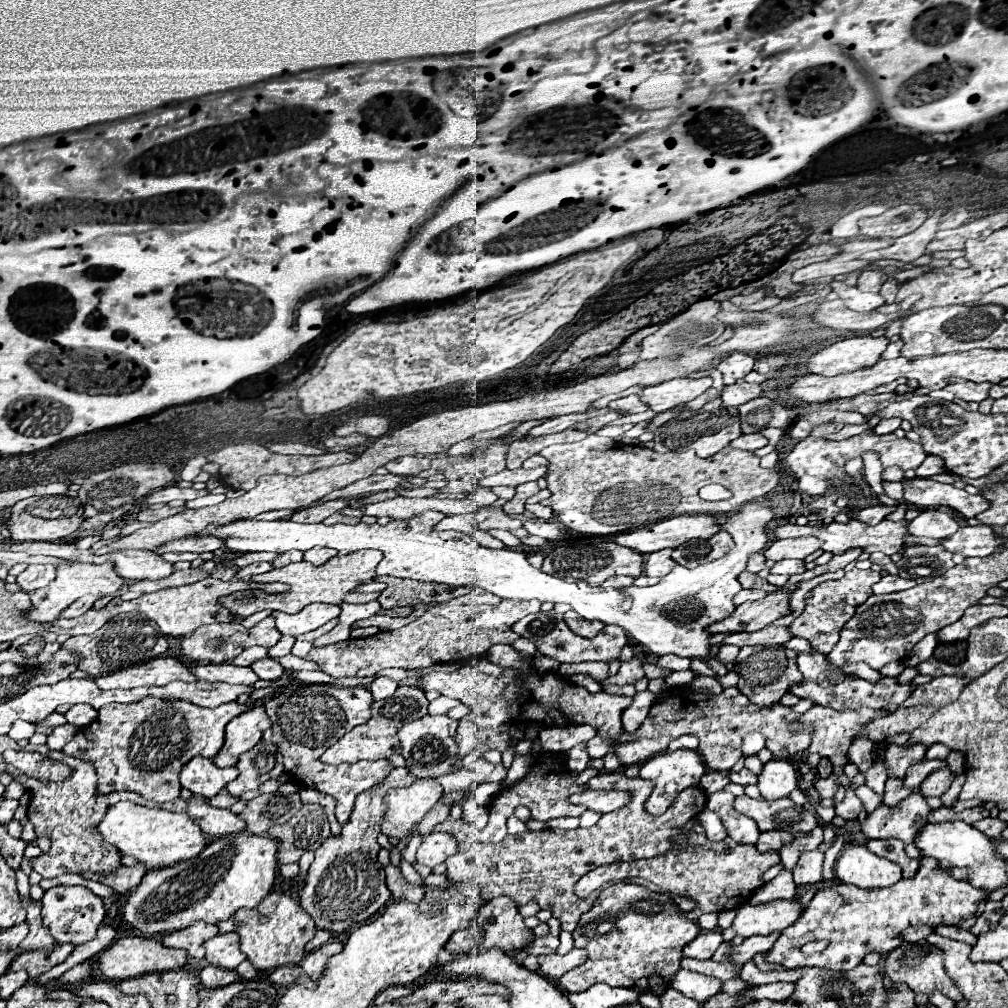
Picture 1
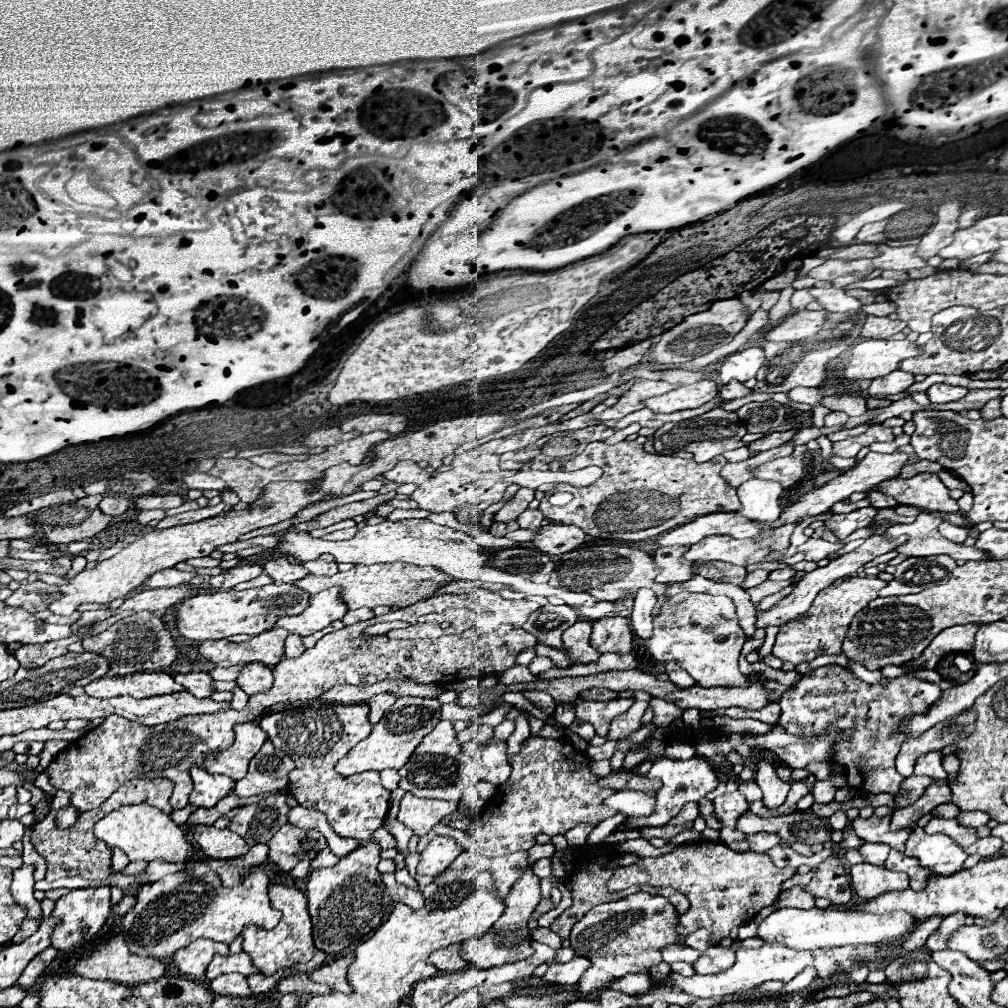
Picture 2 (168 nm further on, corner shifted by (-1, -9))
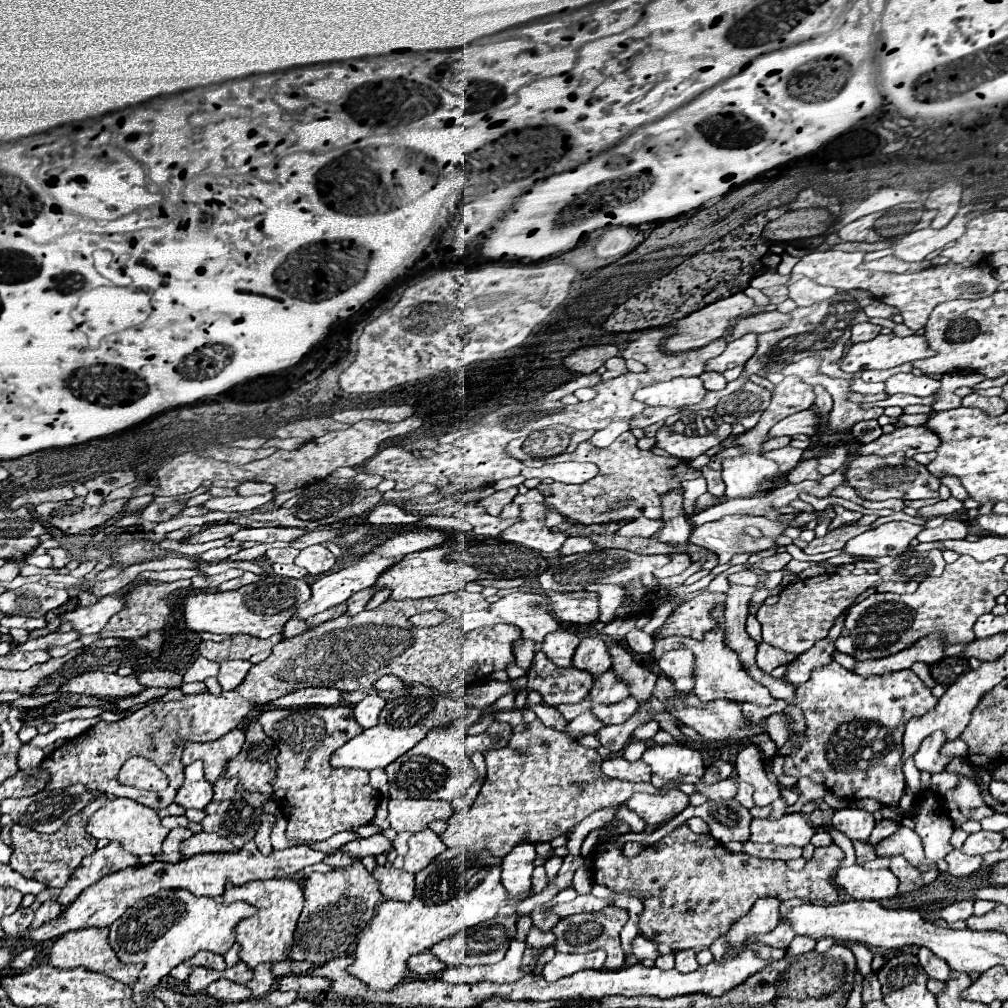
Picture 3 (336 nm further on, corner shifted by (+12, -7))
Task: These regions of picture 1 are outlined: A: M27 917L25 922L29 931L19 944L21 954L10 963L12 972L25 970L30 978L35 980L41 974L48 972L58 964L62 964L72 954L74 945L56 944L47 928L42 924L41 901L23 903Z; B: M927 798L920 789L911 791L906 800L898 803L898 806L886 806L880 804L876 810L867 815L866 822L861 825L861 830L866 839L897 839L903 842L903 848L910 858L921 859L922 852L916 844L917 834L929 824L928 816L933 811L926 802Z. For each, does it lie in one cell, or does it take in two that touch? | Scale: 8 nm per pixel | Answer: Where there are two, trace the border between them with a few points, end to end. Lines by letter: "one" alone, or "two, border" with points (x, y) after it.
A: two, border (57, 944), (50, 950), (37, 947), (32, 950), (21, 951)
B: one

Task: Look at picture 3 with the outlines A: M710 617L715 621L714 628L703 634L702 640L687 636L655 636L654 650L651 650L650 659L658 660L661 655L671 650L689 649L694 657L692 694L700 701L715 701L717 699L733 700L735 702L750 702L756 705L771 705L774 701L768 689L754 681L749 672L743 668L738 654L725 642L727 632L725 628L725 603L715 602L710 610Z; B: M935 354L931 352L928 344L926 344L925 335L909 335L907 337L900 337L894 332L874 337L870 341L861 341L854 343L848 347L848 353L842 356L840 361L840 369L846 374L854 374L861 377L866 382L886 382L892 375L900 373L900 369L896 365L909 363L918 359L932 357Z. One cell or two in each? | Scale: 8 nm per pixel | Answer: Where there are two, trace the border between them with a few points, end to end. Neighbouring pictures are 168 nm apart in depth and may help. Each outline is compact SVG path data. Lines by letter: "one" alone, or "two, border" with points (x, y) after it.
A: one
B: two, border (895, 367), (867, 369), (857, 374)

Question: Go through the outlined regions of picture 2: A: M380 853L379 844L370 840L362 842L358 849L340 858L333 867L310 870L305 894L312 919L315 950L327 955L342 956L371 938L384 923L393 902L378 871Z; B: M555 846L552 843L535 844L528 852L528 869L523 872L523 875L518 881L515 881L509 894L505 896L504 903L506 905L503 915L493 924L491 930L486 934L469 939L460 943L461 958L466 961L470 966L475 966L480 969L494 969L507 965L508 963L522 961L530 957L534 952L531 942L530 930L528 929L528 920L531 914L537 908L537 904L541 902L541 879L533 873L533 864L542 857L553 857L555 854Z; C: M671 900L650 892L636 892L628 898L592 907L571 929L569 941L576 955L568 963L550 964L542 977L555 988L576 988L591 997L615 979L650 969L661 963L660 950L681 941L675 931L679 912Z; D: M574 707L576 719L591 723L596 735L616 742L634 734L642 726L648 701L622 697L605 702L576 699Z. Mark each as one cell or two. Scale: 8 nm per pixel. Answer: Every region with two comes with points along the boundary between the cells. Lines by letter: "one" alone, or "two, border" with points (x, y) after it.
A: one
B: one
C: two, border (576, 955), (586, 956), (590, 960), (590, 964), (582, 973), (575, 986)
D: two, border (635, 700), (626, 710), (610, 721), (606, 736)

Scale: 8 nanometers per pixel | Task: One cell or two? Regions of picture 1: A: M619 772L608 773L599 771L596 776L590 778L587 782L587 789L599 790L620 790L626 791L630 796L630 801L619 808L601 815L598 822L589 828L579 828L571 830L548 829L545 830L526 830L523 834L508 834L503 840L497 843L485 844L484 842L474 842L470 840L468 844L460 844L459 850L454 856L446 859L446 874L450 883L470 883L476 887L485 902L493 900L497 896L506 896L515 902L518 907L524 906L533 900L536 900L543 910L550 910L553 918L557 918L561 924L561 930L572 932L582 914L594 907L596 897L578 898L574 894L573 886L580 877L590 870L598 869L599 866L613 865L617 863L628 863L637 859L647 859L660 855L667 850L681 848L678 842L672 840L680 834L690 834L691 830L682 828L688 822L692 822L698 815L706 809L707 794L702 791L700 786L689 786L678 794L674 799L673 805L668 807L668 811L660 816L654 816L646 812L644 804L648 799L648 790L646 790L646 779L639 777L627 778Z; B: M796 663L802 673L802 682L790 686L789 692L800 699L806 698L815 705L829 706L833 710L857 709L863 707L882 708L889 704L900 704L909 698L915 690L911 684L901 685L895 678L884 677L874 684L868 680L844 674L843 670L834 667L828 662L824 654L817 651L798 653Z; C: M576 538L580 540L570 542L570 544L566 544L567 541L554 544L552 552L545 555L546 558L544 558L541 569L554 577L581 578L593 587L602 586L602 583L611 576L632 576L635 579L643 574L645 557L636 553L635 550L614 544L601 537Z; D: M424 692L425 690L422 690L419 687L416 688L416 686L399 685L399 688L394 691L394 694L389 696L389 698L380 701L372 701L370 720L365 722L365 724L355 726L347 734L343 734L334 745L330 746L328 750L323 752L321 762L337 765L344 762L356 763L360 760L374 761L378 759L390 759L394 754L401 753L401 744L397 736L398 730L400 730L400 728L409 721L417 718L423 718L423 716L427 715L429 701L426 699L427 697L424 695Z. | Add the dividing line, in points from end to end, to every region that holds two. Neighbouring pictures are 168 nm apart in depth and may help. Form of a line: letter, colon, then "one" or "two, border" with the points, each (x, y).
A: one
B: one
C: one
D: one

